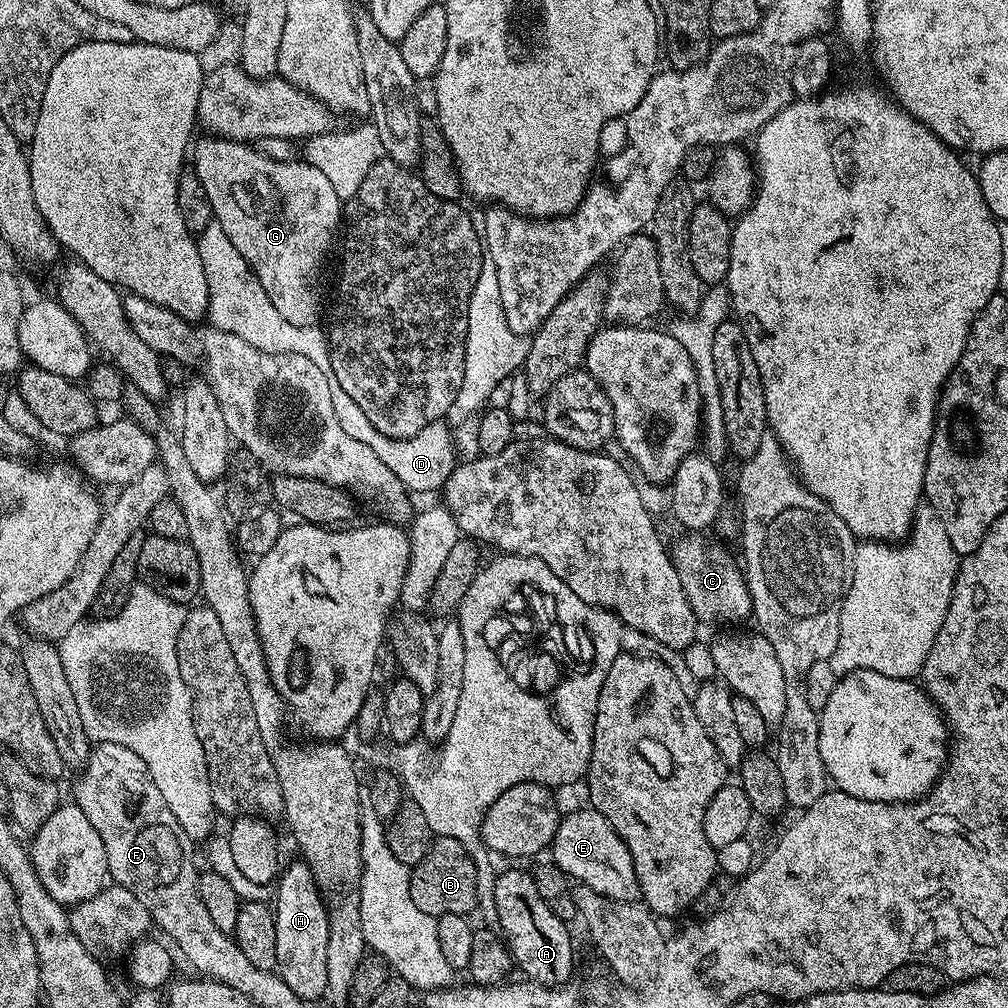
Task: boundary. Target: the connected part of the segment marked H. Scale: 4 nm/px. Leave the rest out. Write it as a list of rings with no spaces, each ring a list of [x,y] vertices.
[[[292,864],[278,876],[280,889],[274,892],[276,918],[276,966],[275,971],[305,1002],[323,997],[328,991],[326,982],[326,946],[330,942],[328,906],[321,889],[316,886],[308,865]]]

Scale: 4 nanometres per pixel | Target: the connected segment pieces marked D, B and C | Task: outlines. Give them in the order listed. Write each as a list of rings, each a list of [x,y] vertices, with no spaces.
[[[339,391],[333,395],[332,405],[335,408],[335,416],[340,420],[342,430],[350,437],[376,450],[382,462],[390,467],[390,470],[403,482],[408,491],[416,494],[416,492],[443,489],[446,479],[449,478],[458,463],[455,439],[447,423],[436,421],[420,430],[411,440],[396,440],[380,434],[362,408],[344,392]]]
[[[436,836],[426,856],[411,869],[410,898],[414,898],[414,906],[418,906],[422,914],[430,914],[434,918],[446,914],[468,916],[475,913],[477,879],[474,862],[466,852],[466,846],[449,836]]]
[[[692,534],[688,536],[689,540],[684,540],[674,548],[674,563],[676,573],[680,576],[682,590],[694,610],[697,621],[704,624],[736,624],[739,620],[744,620],[753,615],[752,610],[752,591],[748,588],[748,582],[741,565],[724,548],[708,548],[708,544],[703,540],[704,536]]]

